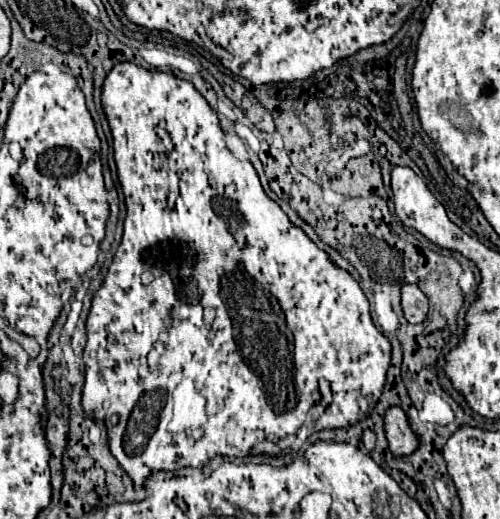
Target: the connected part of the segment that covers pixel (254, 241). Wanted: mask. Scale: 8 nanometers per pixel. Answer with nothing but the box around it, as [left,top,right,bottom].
[82,62,390,486]

